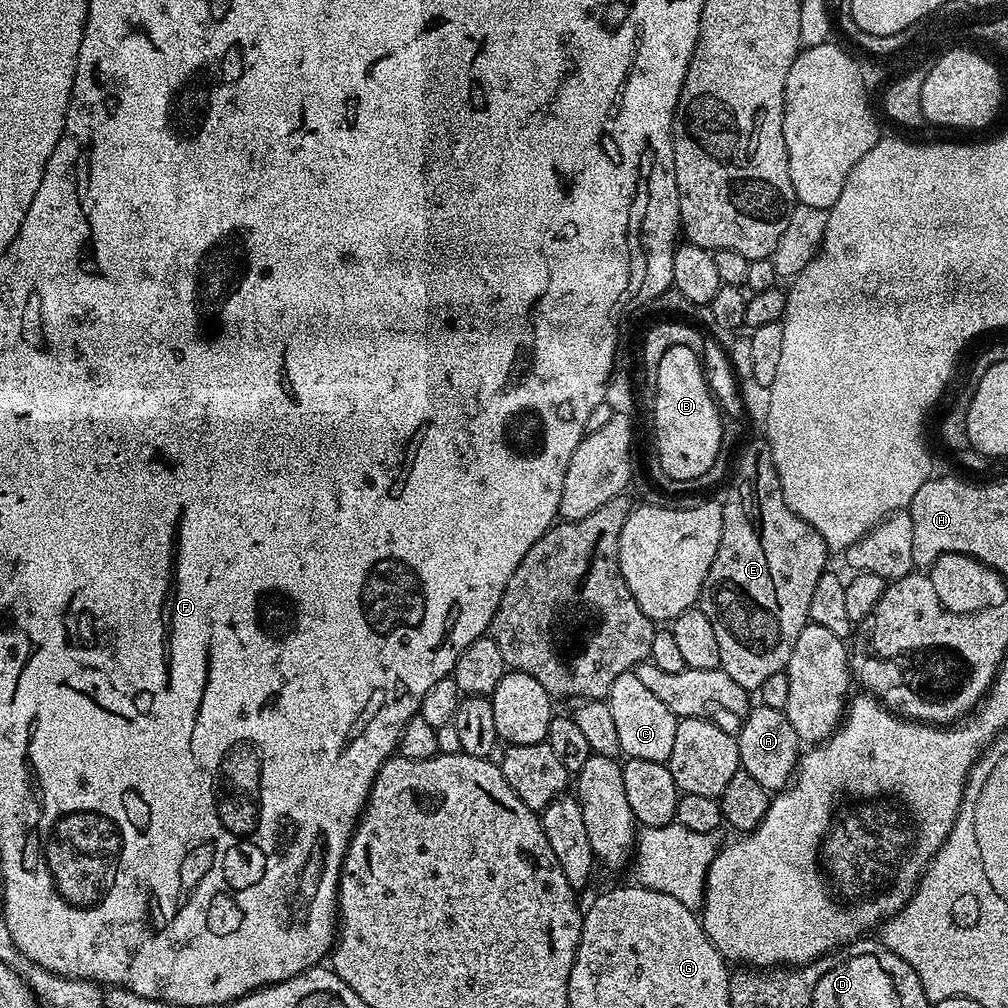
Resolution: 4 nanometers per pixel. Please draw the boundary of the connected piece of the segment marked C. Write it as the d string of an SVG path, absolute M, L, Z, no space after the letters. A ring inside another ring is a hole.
M635 671L614 678L606 703L618 730L620 751L627 759L646 758L646 762L663 764L670 758L670 750L674 750L674 734L678 734L678 717L636 677Z

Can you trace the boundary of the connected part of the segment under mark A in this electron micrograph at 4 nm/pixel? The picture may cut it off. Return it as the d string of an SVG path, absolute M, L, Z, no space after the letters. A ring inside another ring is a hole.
M765 704L753 707L745 718L744 725L740 727L736 745L741 769L750 774L760 786L772 794L788 787L802 755L802 742L781 709Z

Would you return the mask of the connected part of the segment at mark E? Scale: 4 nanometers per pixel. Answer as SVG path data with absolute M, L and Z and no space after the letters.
M759 439L750 441L748 445L745 443L739 449L738 459L731 469L727 481L728 493L722 496L722 538L698 601L702 614L706 614L706 618L710 618L710 623L714 625L720 667L730 674L730 678L734 678L734 682L738 682L738 686L749 690L759 690L766 678L787 669L790 654L794 654L794 642L798 642L798 634L802 634L804 627L810 623L808 611L810 598L814 594L814 582L818 582L818 578L829 567L830 555L822 534L818 534L818 530L814 530L802 518L798 518L790 506L786 506L768 441Z

